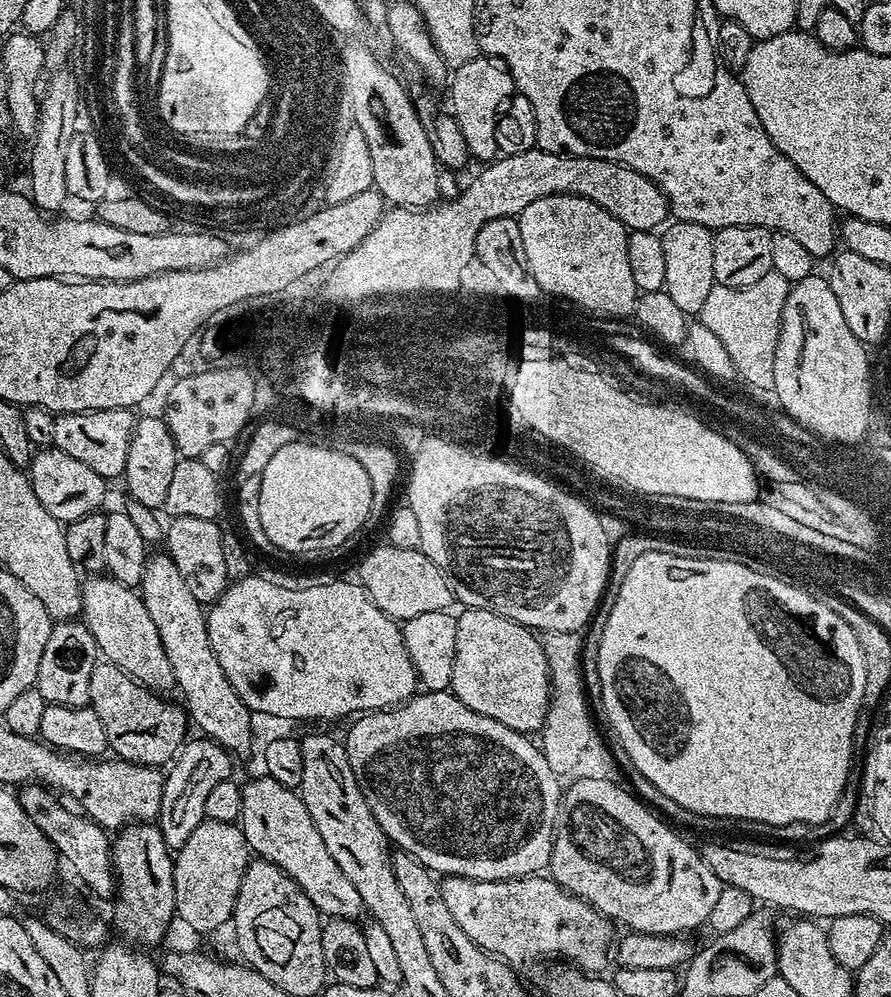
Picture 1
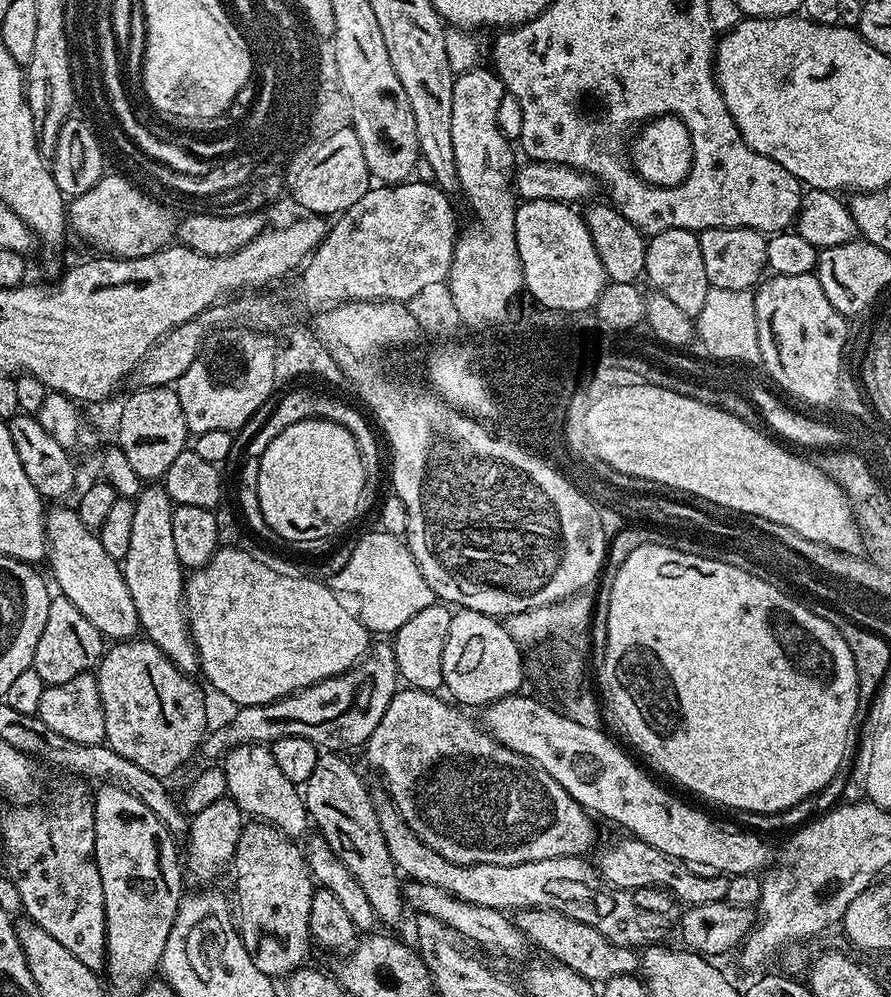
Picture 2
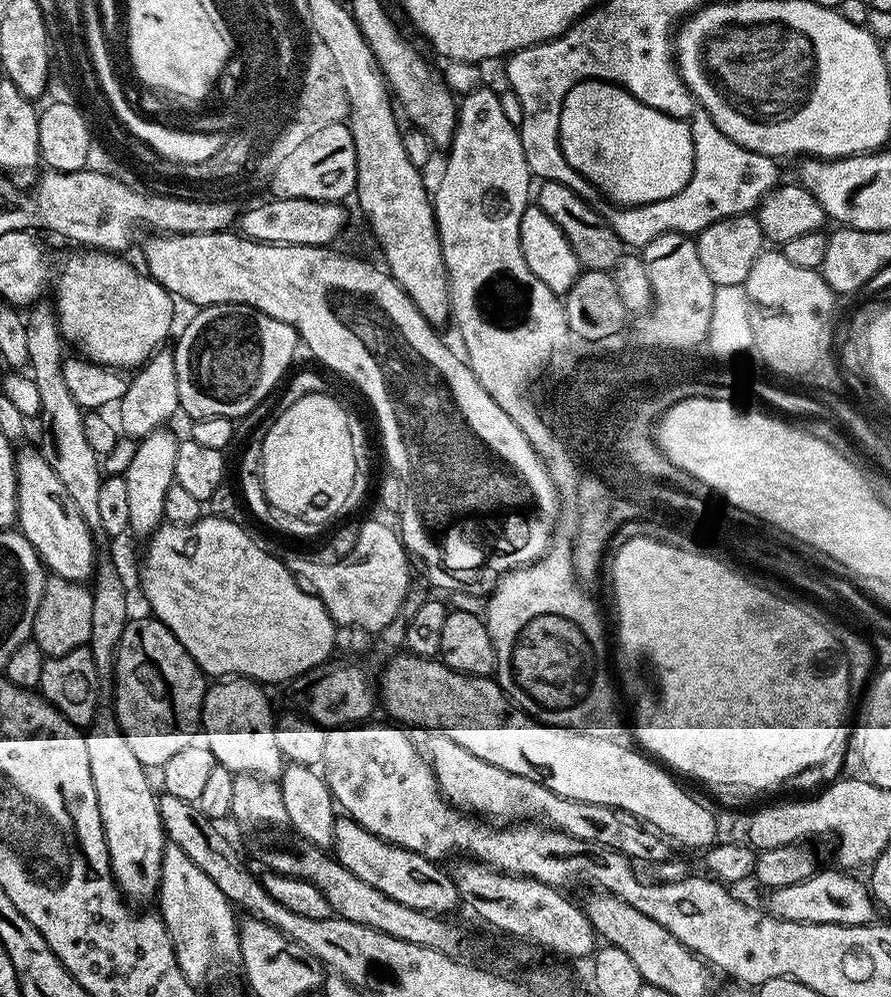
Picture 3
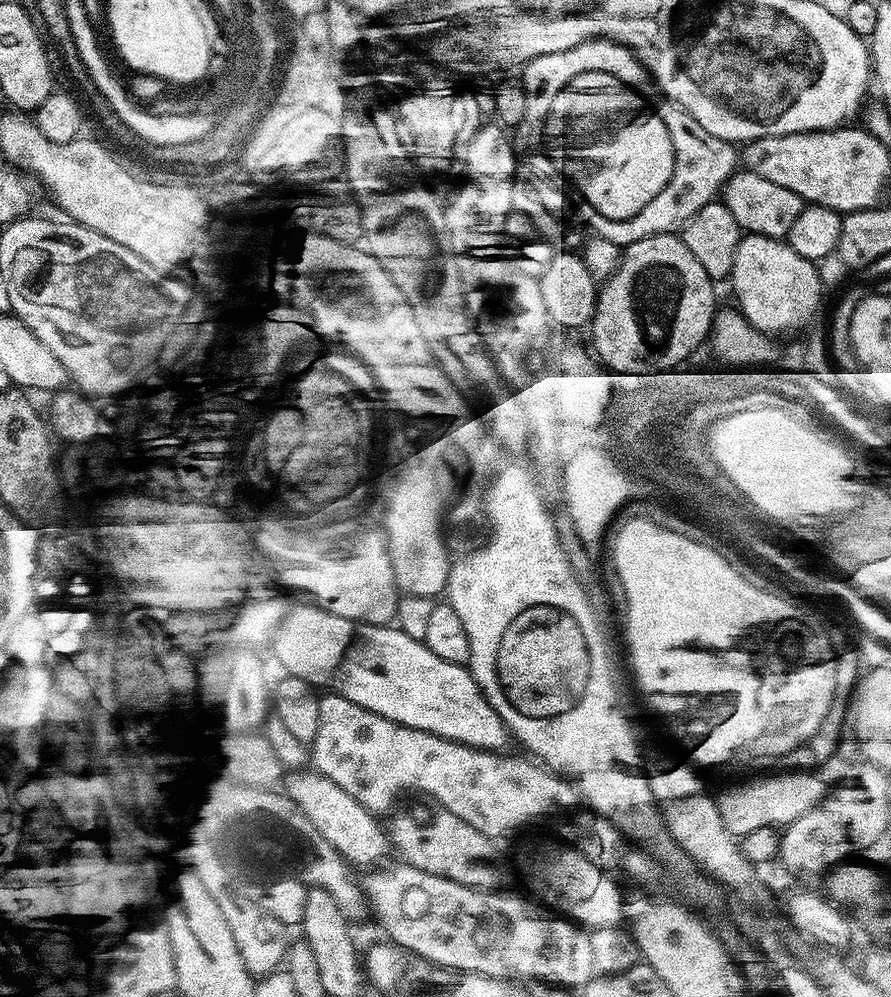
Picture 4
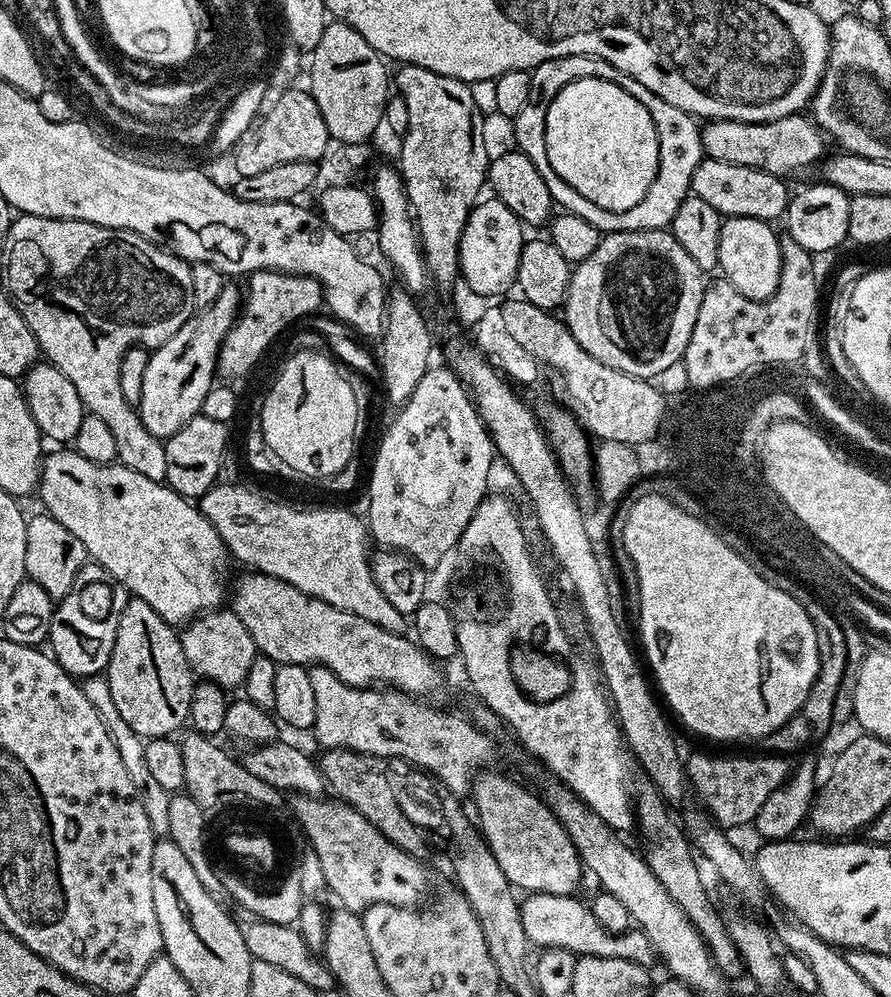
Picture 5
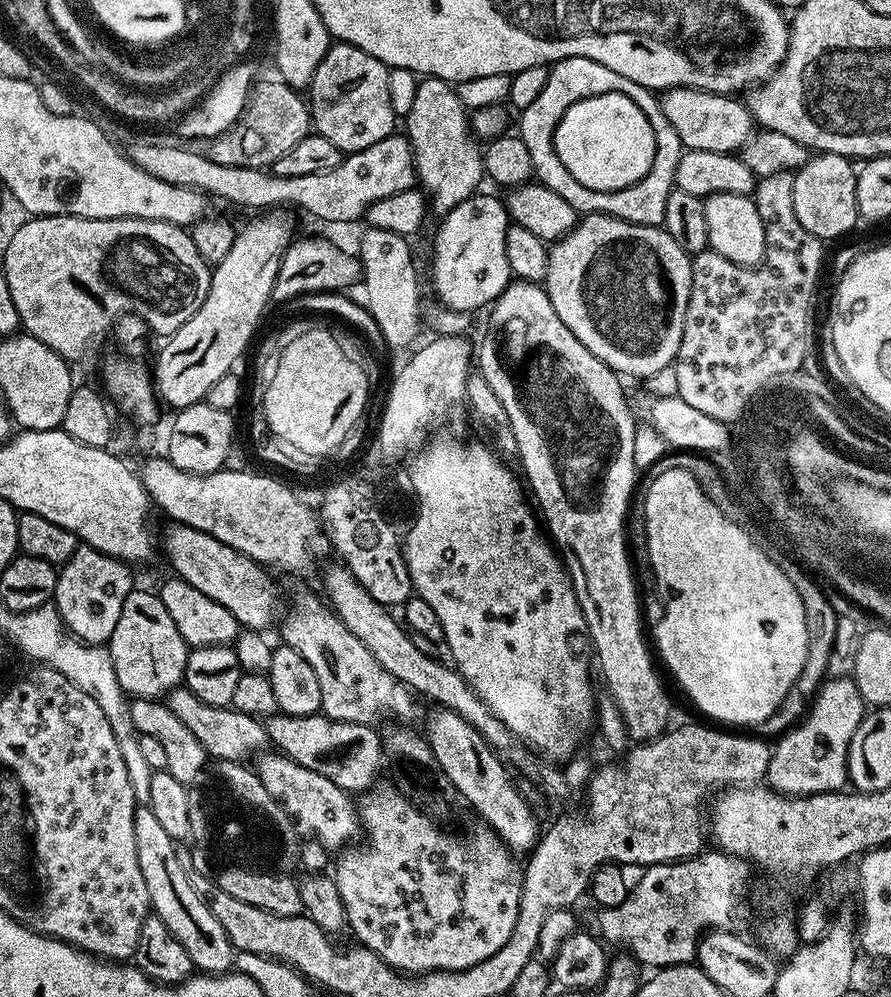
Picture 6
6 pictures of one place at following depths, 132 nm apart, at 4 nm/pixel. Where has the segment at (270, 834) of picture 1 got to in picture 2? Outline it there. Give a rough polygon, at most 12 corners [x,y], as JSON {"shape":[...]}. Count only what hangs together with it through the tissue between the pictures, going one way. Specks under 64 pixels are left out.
{"shape":[[265,745],[223,757],[228,796],[245,817],[289,838],[309,831],[301,789]]}

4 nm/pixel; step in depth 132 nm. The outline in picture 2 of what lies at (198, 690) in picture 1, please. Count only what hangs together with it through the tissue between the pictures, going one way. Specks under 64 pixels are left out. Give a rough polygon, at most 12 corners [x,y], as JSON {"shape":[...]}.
{"shape":[[172,499],[134,501],[126,590],[143,635],[178,670],[200,659],[174,550]]}

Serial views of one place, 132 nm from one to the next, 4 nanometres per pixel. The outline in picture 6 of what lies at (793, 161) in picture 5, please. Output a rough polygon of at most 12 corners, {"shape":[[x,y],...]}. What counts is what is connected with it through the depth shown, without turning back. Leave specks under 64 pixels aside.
{"shape":[[701,88],[659,93],[687,150],[739,153],[754,135],[745,103]]}

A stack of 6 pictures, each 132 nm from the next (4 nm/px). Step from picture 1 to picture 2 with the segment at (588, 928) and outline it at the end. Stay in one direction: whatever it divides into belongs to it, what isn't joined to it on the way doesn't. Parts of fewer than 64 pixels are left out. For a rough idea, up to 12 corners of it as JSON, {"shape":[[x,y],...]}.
{"shape":[[391,803],[376,809],[409,881],[501,910],[555,908],[643,945],[677,909],[639,904],[584,856],[462,866]]}

